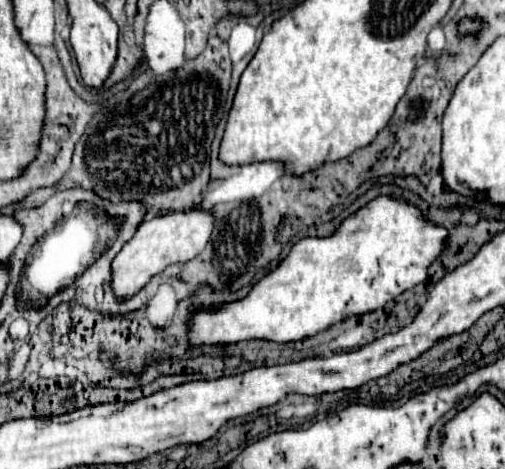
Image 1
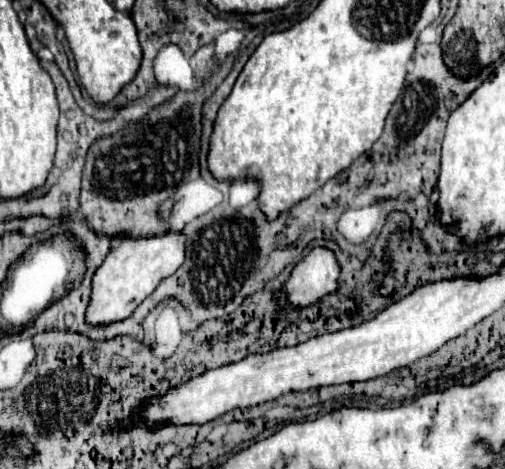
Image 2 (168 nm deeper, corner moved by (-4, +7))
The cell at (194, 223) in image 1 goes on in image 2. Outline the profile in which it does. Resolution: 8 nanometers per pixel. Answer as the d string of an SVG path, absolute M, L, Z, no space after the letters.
M166 231L154 237L124 237L118 239L102 267L92 277L92 299L86 311L86 321L90 325L110 325L132 315L152 289L164 279L176 273L176 269L186 259L186 233Z

